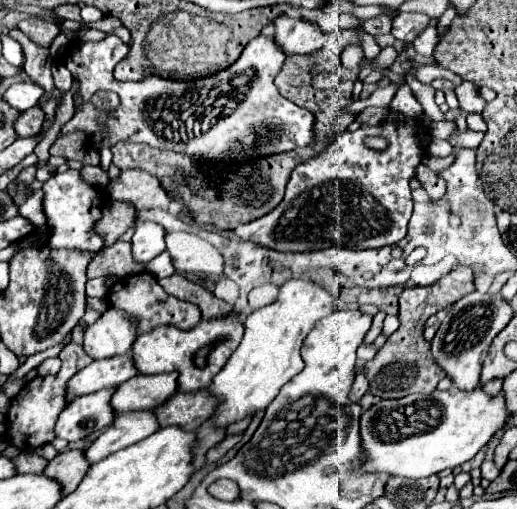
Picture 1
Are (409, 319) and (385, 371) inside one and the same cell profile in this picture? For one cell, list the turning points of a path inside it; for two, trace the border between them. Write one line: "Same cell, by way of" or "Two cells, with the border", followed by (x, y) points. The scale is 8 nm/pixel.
Same cell, by way of (406, 342), (395, 367)

